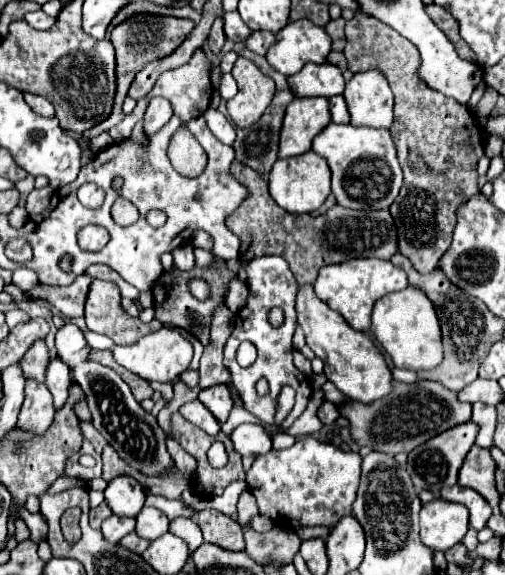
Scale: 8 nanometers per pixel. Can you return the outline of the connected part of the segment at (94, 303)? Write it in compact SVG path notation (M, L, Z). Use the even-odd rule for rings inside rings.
M95 280L85 304L87 328L113 338L113 342L119 346L131 346L141 336L163 328L157 320L145 324L139 318L131 318L121 308L121 299L119 286L115 282Z

